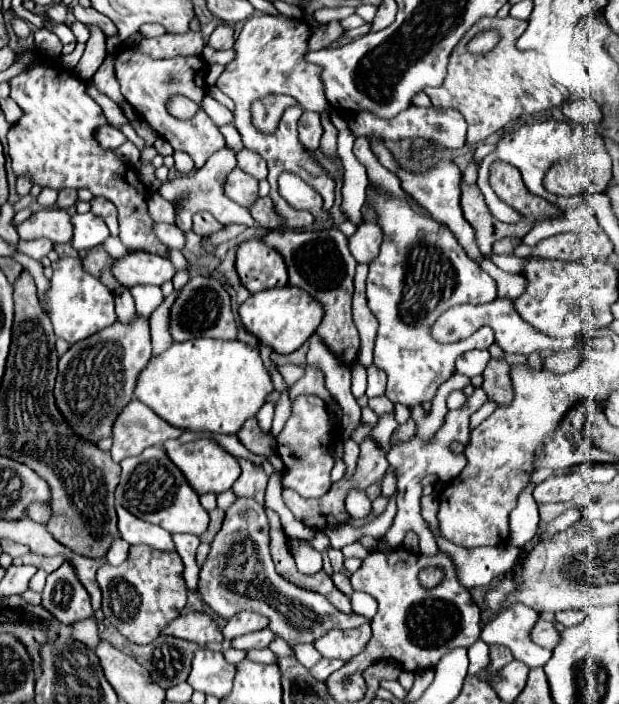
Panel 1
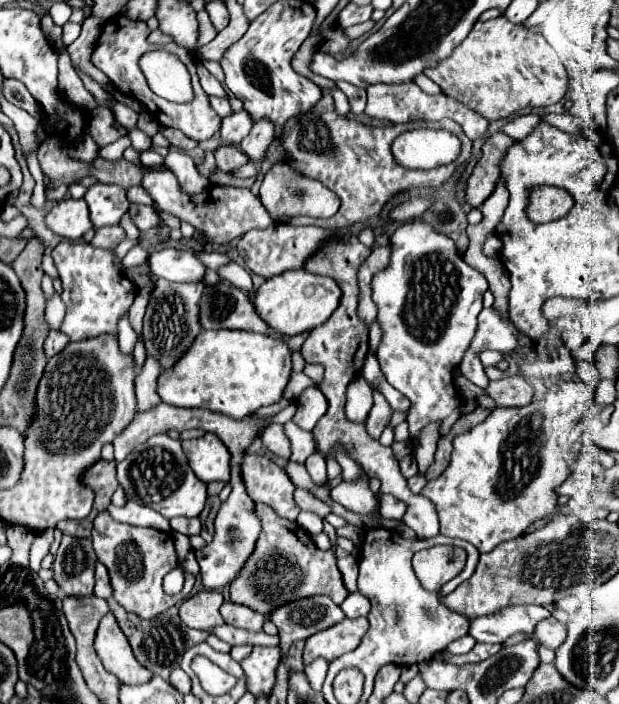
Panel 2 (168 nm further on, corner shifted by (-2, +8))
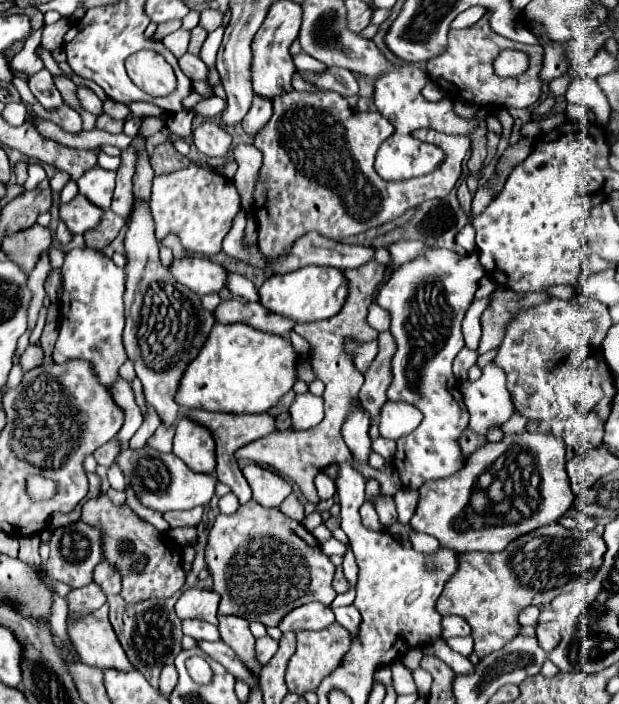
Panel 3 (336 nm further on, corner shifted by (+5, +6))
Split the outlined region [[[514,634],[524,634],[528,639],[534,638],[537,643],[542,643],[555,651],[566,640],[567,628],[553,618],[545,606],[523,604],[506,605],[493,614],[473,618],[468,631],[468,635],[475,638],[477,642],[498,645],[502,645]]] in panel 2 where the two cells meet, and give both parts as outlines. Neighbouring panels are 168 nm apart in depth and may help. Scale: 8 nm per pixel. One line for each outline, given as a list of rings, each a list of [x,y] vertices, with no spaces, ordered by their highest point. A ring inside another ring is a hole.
[[[506,605],[498,612],[471,619],[468,635],[477,642],[502,645],[514,634],[535,637],[536,625],[551,612],[540,605]]]
[[[550,615],[538,622],[534,634],[537,643],[542,643],[555,651],[566,640],[567,628]]]

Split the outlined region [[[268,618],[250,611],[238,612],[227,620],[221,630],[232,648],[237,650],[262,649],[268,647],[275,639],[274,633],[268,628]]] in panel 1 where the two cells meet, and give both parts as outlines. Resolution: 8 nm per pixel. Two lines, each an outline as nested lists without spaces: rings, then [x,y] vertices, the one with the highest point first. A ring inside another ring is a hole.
[[[250,611],[238,612],[227,620],[226,625],[221,630],[226,640],[233,640],[243,634],[251,634],[257,630],[264,630],[268,626],[268,618]]]
[[[264,628],[264,630],[257,630],[251,634],[243,634],[230,641],[232,648],[237,650],[250,650],[250,649],[262,649],[268,647],[273,643],[275,639],[274,633],[270,628]]]

